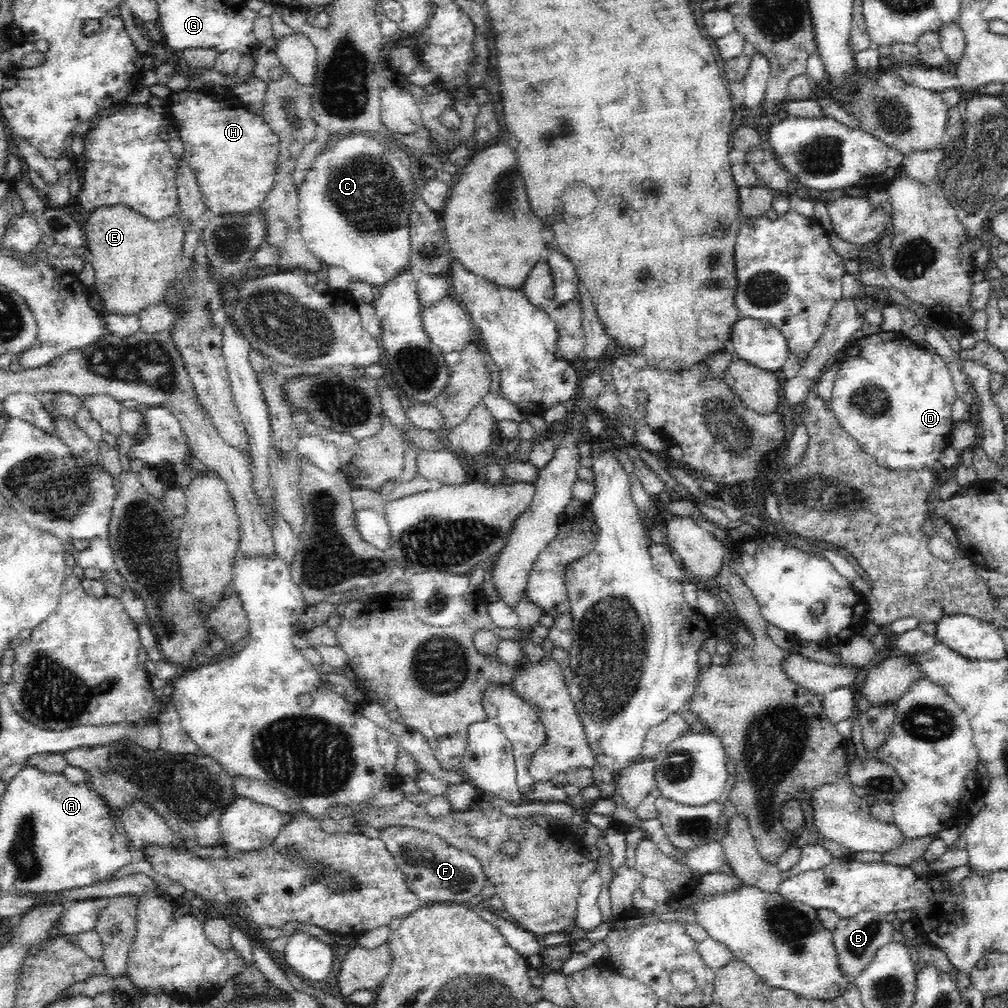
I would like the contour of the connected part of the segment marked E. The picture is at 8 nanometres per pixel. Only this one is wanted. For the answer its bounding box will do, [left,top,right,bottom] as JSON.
[83,204,184,316]

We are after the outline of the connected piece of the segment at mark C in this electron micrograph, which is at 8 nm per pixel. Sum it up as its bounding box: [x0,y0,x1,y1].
[299,134,414,287]

